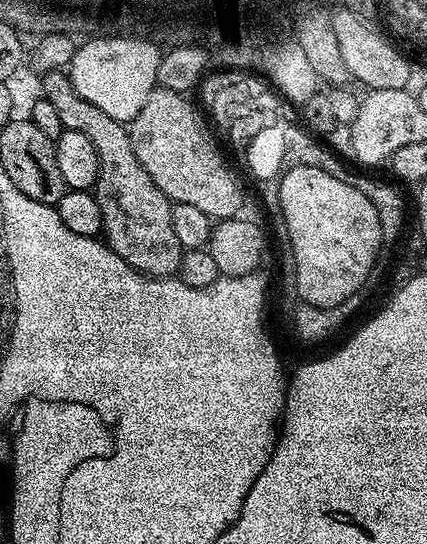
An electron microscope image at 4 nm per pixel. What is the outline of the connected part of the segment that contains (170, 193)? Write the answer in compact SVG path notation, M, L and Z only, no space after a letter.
M157 87L155 92L151 92L142 110L138 110L138 114L132 119L128 128L134 154L138 154L138 162L142 162L142 170L146 170L150 178L154 178L154 186L158 186L158 190L162 190L162 194L166 194L169 200L194 206L216 222L239 217L240 207L244 204L244 192L240 189L231 166L224 161L223 154L216 149L216 144L212 141L203 118L196 113L195 106L188 99L187 95L171 92L169 88Z

